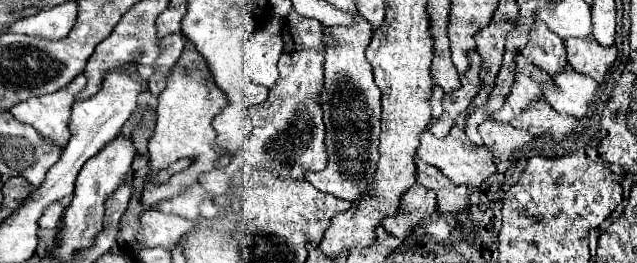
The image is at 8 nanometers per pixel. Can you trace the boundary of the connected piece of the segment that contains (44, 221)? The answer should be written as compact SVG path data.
M66 201L52 203L52 205L48 207L48 211L46 211L46 217L42 217L42 219L38 221L38 225L40 225L42 229L52 229L52 227L56 227L58 221L60 221L60 215L62 215L62 211L64 211L64 207L66 207Z

